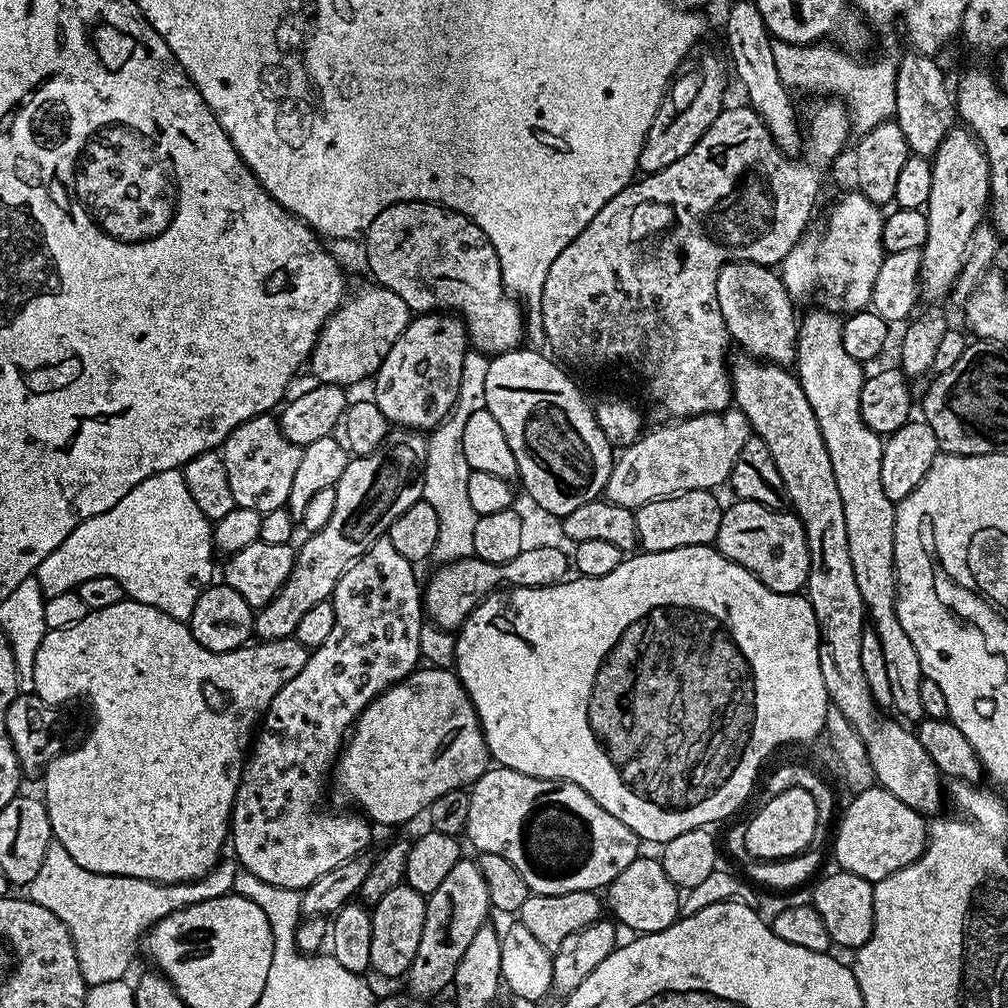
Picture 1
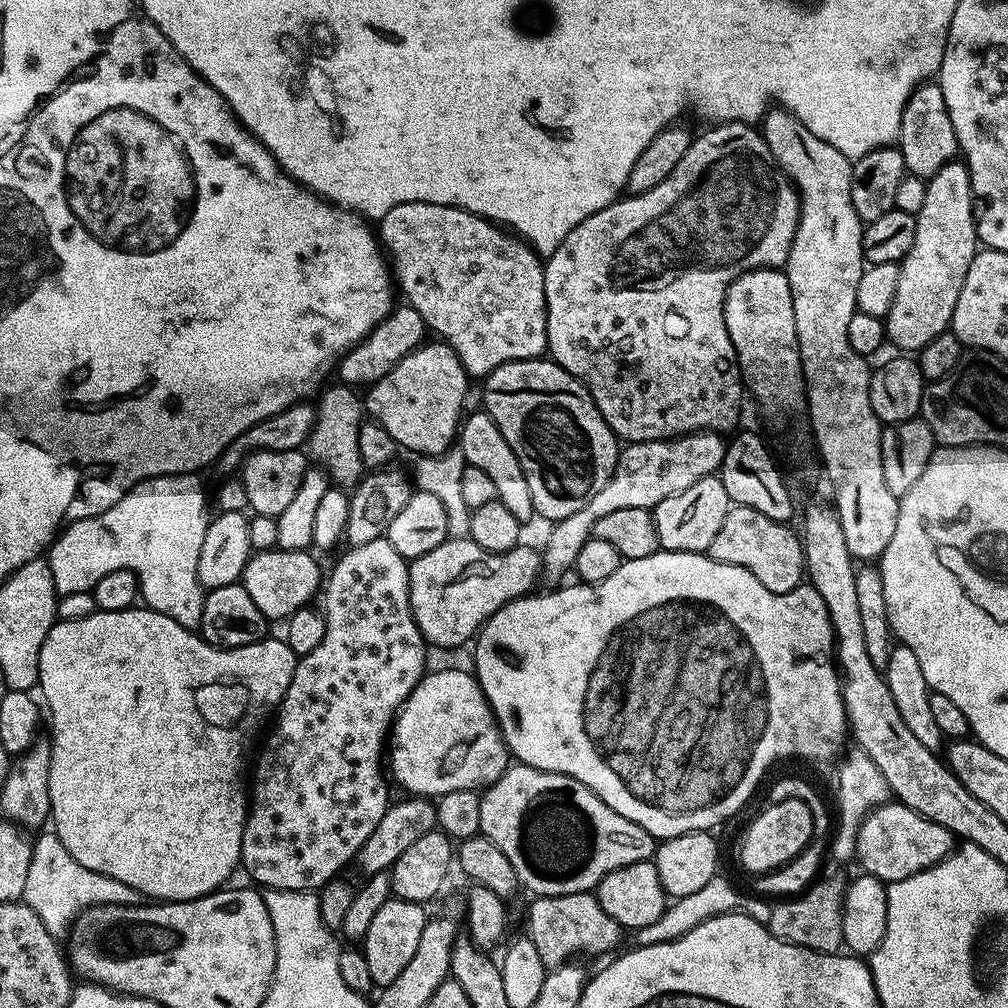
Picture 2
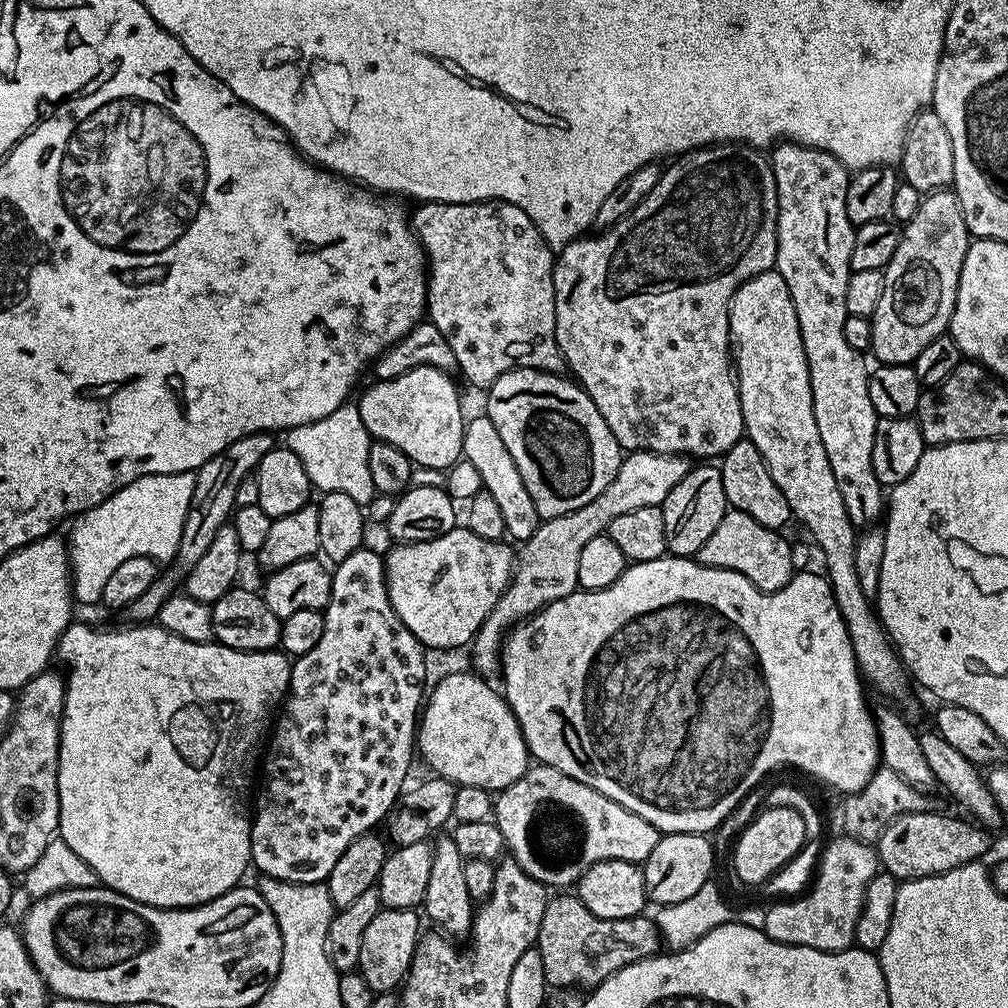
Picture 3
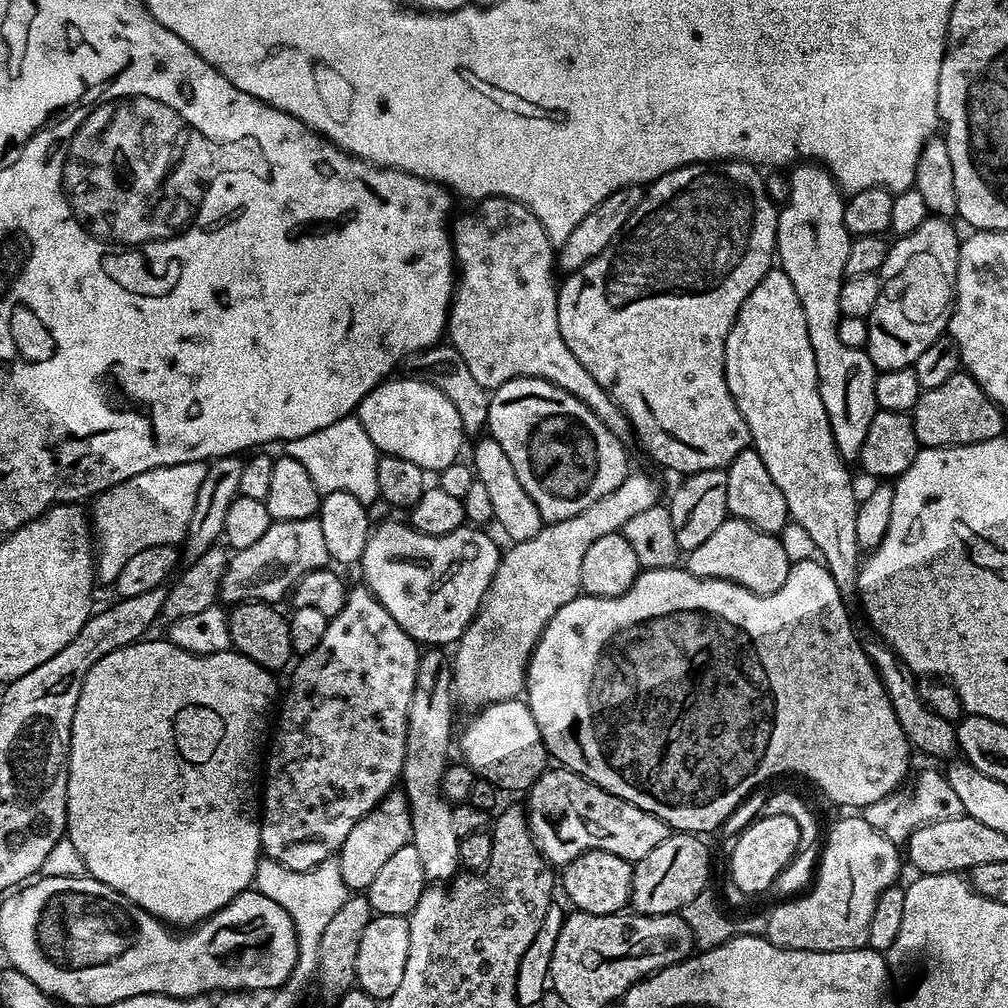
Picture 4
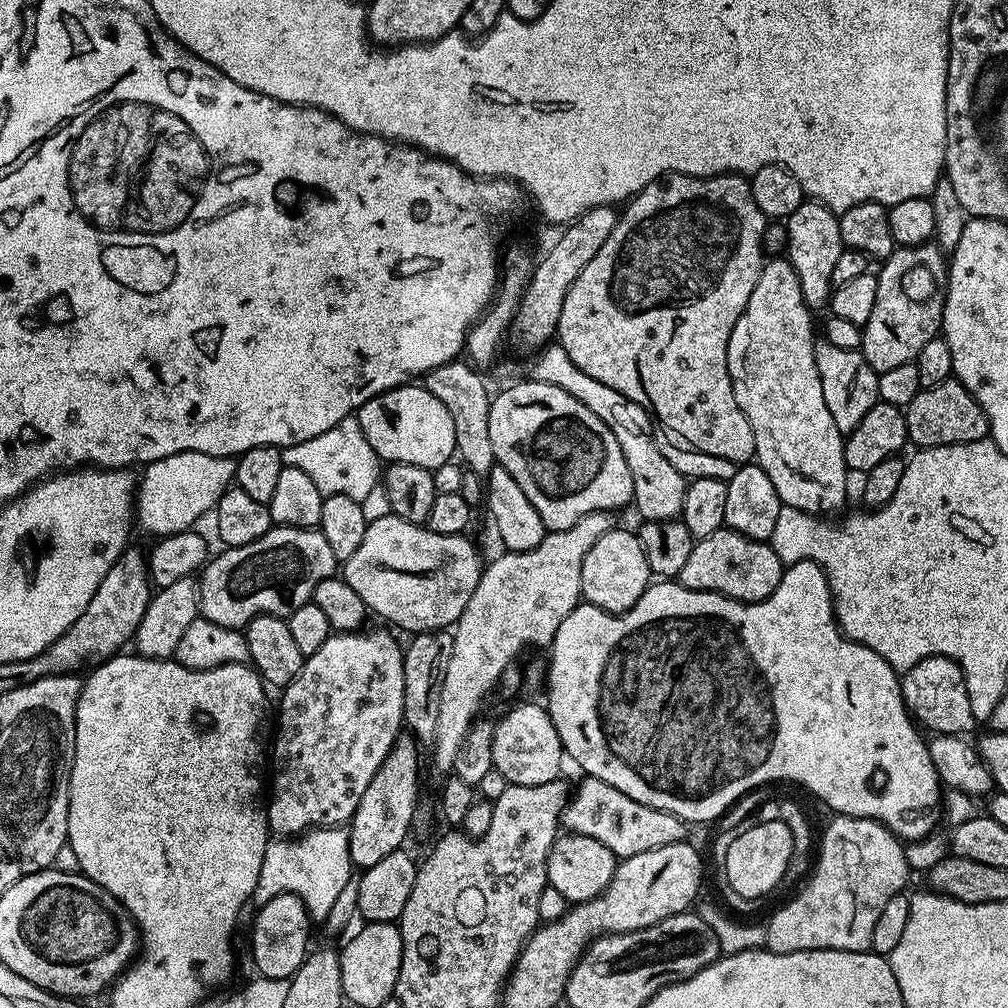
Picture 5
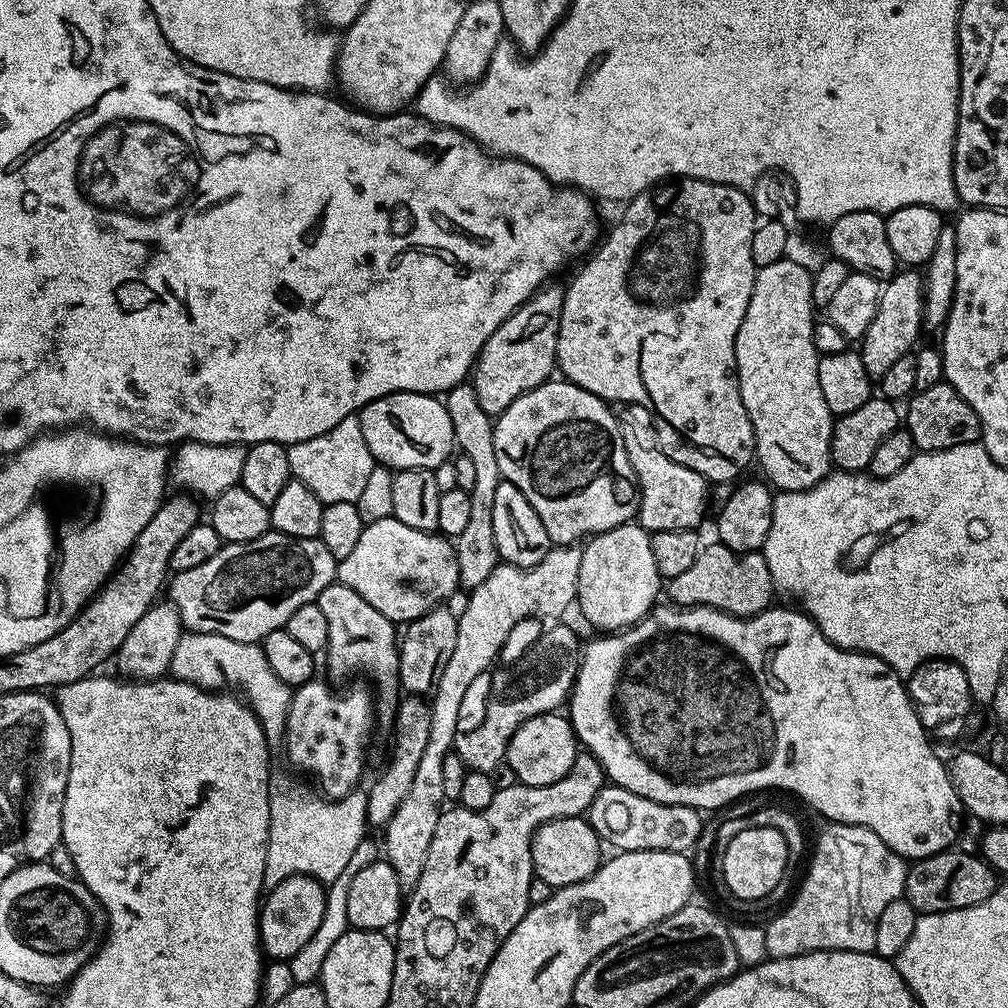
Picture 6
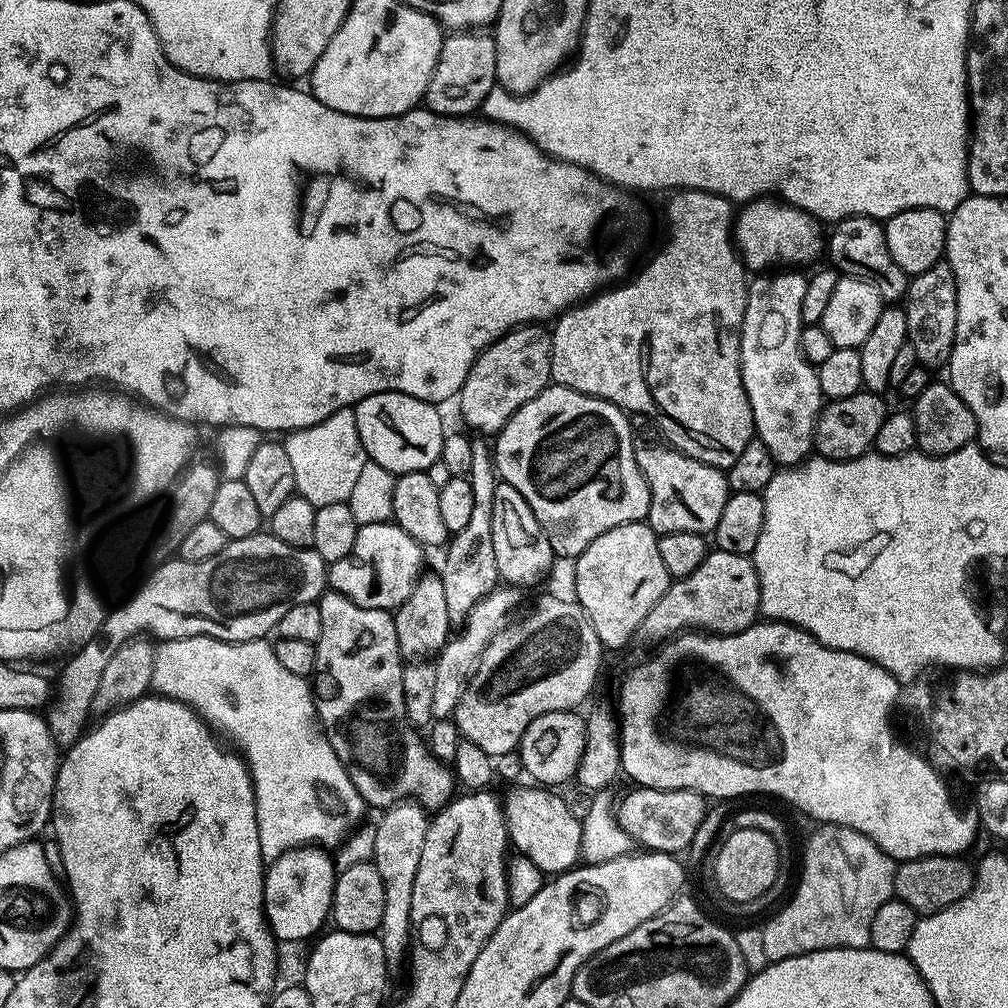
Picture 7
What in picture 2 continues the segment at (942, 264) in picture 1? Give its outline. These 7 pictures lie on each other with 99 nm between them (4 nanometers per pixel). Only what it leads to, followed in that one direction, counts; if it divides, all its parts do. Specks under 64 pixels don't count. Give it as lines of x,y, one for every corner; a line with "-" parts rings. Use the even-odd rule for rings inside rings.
951,162
942,166
927,181
927,185
922,210
918,210
915,216
914,246
910,246
910,250
899,263
898,286
894,290
894,300
886,317
887,343
893,344
896,350
904,354
919,353
920,349
926,346
926,342
938,338
938,334
949,331
958,294
962,294
962,282
966,282
966,270
970,270
970,262
978,251
974,197
967,164

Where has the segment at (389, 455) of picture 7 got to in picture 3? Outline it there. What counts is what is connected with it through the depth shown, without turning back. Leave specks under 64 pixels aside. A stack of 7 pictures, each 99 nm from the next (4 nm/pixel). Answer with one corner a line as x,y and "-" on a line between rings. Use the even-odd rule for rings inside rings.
436,366
412,368
402,376
396,376
391,382
376,382
369,392
364,392
358,399
358,407
362,414
362,422
366,426
373,441
381,440
390,446
398,446
402,454
412,460
413,465
425,468
447,469
456,463
462,453
462,438
466,415
460,408
456,408
456,388
448,384
444,376
440,376
441,369

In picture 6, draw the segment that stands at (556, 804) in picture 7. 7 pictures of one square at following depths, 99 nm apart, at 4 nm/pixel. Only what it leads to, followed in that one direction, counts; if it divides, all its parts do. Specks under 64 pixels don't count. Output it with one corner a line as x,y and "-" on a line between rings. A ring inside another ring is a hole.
584,816
558,818
546,822
532,839
532,871
535,879
546,882
555,890
590,878
602,863
600,844
602,837
592,829
592,825

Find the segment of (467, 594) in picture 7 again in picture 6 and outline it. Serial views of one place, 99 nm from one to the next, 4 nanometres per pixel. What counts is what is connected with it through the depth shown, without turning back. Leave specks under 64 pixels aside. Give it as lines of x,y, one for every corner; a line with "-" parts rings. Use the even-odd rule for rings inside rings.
471,383
454,386
446,394
446,407
455,447
457,444
462,455
470,458
470,463
478,473
474,477
474,490
470,494
470,518
466,530
462,530
462,534
454,538
460,582
465,589
471,590
486,582
486,578
490,578
497,564
501,563
494,542
494,494
502,477
498,470
498,457
494,454
494,420
486,414
486,410
482,410
482,406
478,406
478,394
472,389

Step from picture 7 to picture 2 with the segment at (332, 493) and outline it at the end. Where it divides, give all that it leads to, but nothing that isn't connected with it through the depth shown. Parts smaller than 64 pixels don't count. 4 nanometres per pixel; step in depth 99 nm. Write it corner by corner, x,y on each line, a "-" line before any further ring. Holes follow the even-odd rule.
348,386
328,388
318,403
316,425
308,435
307,451
311,459
323,471
327,472
329,481
336,486
355,486
360,483
366,469
362,454
358,454
358,430
362,423
362,400
355,396

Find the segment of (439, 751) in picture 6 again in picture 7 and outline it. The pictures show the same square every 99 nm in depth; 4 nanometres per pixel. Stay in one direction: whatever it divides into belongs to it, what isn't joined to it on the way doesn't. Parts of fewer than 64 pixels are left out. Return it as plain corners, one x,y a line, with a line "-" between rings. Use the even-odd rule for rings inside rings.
496,587
482,602
478,602
478,606
474,606
474,610
471,611
459,631
449,639
448,643
444,645
444,649
435,657
436,678
431,711
433,717
448,718
453,715
454,709
461,703
464,689
472,673
476,670
477,662
482,658
482,652
486,650
486,646
490,646
490,642
499,634
501,628
509,623
508,615
515,610
520,596
522,596
522,592
519,588
-
401,802
392,805
383,813
376,824
376,837
372,840
372,856
378,874
382,874
382,886
386,894
386,907
382,910
382,922
378,935
382,950
389,965
396,963
409,951
410,944
410,898
412,897
412,879
418,874
418,858
422,856
422,842
426,842
426,830
429,813
419,803

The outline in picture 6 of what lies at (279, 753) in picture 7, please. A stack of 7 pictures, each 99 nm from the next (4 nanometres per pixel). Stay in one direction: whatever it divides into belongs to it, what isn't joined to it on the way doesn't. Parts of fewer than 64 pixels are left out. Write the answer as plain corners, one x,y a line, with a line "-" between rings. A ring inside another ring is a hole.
188,632
181,635
174,650
170,672
175,679
196,684
205,690
223,689
224,676
232,684
248,684
247,703
256,713
269,741
276,742
283,737
288,727
288,708
292,704
293,689
282,683
274,670
270,670
270,662
266,662
266,654
259,643
247,644
218,634
-
292,784
281,792
271,793
272,821
268,831
268,857
264,871
265,889
270,890
291,876
312,876
321,882
338,879
344,871
347,873
353,867
352,859
355,858
356,851
364,840
364,831
369,831
367,791
357,790
351,792
349,796
343,796
340,800
329,800
319,791
308,788
300,789
298,785

